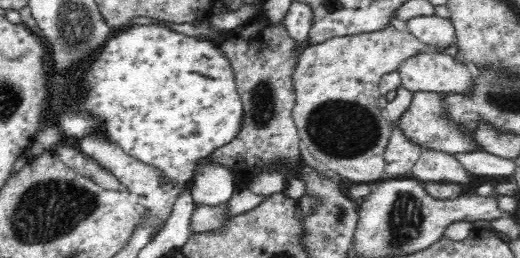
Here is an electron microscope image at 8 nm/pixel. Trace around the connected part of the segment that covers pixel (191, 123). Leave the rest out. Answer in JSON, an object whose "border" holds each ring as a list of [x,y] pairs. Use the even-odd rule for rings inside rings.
{"border":[[[160,22],[160,24],[150,24],[150,26],[134,25],[128,28],[128,30],[120,30],[120,32],[112,33],[107,40],[107,43],[91,58],[89,65],[85,68],[85,71],[83,72],[83,81],[81,82],[81,91],[79,92],[79,102],[81,102],[81,106],[83,106],[83,108],[87,108],[87,112],[91,112],[91,114],[95,114],[95,116],[99,116],[99,118],[103,118],[103,120],[105,120],[105,126],[107,126],[107,129],[104,130],[103,133],[107,134],[107,136],[109,136],[109,138],[111,138],[112,140],[115,140],[117,144],[119,144],[130,156],[136,158],[136,160],[139,160],[140,162],[145,162],[146,164],[151,164],[152,166],[155,166],[156,168],[161,170],[161,172],[163,172],[163,174],[168,179],[174,180],[182,184],[184,184],[184,182],[189,183],[190,180],[192,180],[192,178],[194,177],[196,162],[198,162],[200,158],[204,158],[204,156],[212,154],[217,148],[228,144],[228,142],[232,142],[232,139],[238,136],[238,133],[242,128],[242,121],[245,115],[244,105],[242,99],[240,98],[240,93],[237,90],[234,73],[232,72],[232,67],[230,67],[230,64],[228,64],[228,59],[226,59],[226,57],[224,57],[224,55],[222,54],[221,47],[216,47],[211,39],[197,40],[195,37],[178,34],[178,32],[172,32],[172,30],[164,28],[164,26],[162,26],[162,22]]]}

